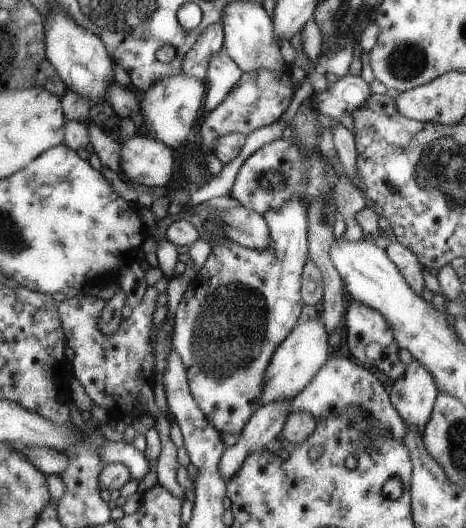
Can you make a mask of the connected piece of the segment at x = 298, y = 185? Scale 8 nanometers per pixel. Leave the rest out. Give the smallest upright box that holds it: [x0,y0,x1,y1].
[230,138,334,216]

